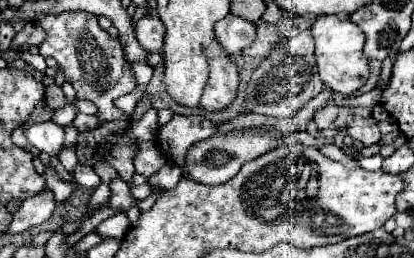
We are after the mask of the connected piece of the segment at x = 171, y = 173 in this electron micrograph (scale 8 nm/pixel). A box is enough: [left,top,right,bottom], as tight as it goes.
[148,163,182,191]

